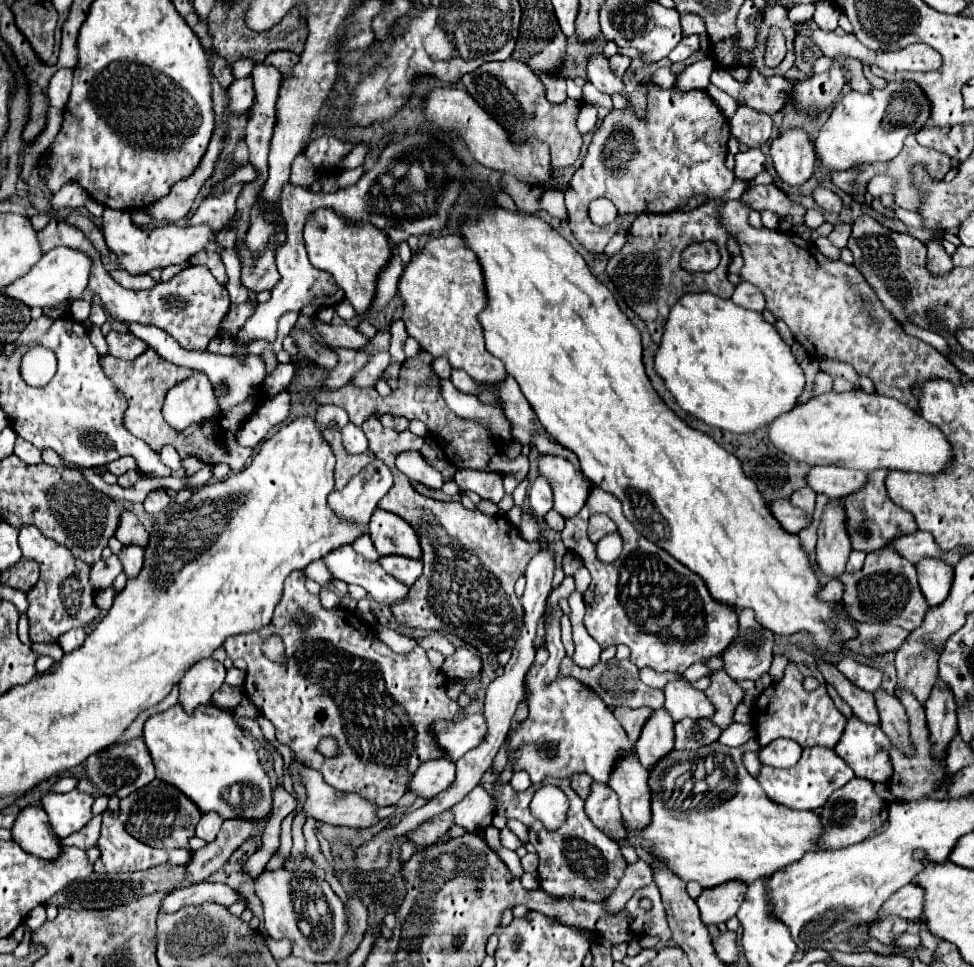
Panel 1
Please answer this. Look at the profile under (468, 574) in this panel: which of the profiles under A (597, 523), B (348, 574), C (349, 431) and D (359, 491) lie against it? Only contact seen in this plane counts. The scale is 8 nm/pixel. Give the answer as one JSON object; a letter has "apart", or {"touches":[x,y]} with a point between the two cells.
{"A":"apart","B":{"touches":[401,599]},"C":{"touches":[365,437]},"D":{"touches":[392,478]}}

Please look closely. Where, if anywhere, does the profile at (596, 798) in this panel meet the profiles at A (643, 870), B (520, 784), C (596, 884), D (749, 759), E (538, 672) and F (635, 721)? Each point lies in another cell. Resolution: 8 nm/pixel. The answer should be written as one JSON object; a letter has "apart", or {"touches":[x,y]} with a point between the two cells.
{"A":"apart","B":"apart","C":{"touches":[595,824]},"D":"apart","E":{"touches":[600,782]},"F":"apart"}

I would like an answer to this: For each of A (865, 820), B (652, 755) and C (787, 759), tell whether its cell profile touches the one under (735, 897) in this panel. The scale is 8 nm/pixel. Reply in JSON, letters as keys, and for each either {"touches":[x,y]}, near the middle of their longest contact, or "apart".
{"A":"apart","B":"apart","C":"apart"}

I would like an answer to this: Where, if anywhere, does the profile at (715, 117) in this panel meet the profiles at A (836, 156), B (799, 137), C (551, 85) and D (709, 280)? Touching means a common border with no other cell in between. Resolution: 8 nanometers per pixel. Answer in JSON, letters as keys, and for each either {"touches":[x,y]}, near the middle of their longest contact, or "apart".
{"A":"apart","B":"apart","C":"apart","D":{"touches":[659,213]}}

